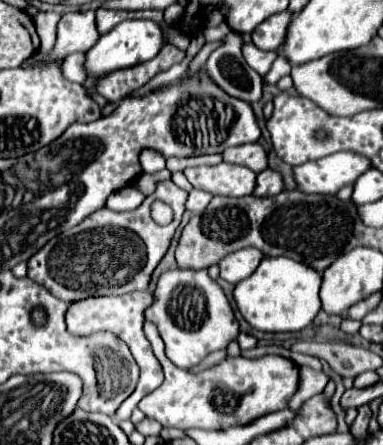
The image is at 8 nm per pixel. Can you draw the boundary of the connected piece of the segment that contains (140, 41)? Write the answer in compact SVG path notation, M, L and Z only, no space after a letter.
M123 21L123 23L119 23L113 31L101 35L99 41L95 43L95 47L91 47L91 51L85 53L85 73L87 73L87 79L83 83L85 93L87 95L95 93L95 83L99 79L103 79L105 75L119 71L119 69L135 67L139 63L153 59L161 51L161 47L163 47L163 33L157 23L153 23L153 21Z

